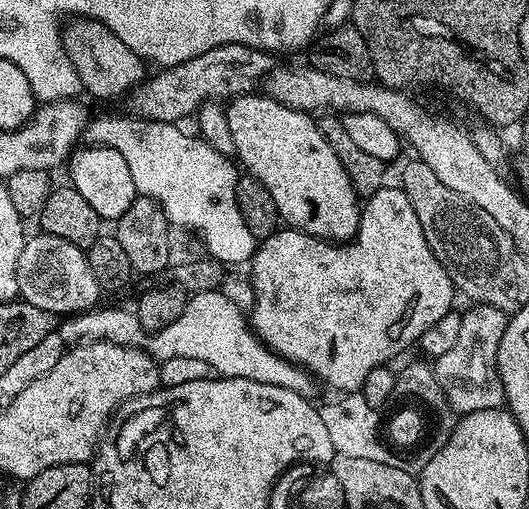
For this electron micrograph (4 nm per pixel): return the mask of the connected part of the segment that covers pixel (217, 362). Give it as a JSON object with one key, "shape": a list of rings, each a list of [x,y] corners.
{"shape":[[[225,291],[194,293],[183,307],[183,315],[175,323],[148,334],[141,347],[158,363],[165,361],[202,361],[210,365],[214,374],[223,377],[251,379],[255,383],[271,383],[271,387],[287,387],[287,391],[301,393],[308,387],[311,377],[306,370],[281,357],[262,343],[253,332],[250,322]]]}

